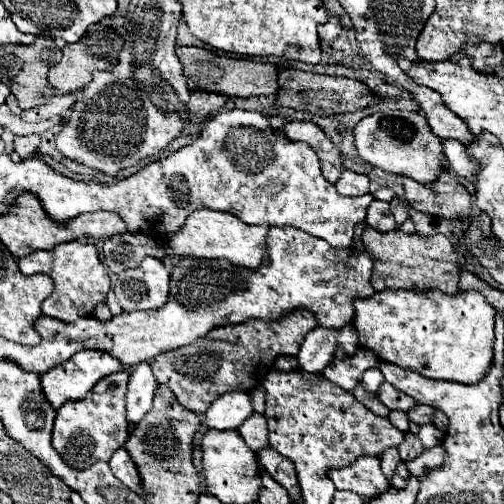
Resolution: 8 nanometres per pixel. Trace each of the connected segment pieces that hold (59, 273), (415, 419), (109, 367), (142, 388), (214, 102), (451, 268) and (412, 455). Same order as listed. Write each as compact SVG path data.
M68 241L50 251L34 251L18 261L22 275L46 273L54 281L54 291L42 301L42 313L62 321L76 321L78 317L88 317L98 303L106 301L110 291L110 277L98 259L96 247L90 243Z
M416 405L408 411L408 419L416 425L426 425L432 421L432 415L434 415L434 409L430 405Z
M80 351L76 355L72 355L68 361L56 365L54 369L50 369L48 373L44 373L40 377L40 385L42 385L42 391L48 399L48 403L54 407L54 409L60 409L66 401L78 401L78 399L84 399L86 393L94 387L96 381L100 381L102 377L110 375L110 373L116 373L120 371L122 365L116 363L116 359L110 359L108 353L98 353L98 351Z
M140 363L132 369L126 393L126 415L130 427L138 425L142 417L152 409L152 395L156 389L156 379L148 363Z
M192 91L188 103L188 119L194 123L202 123L210 117L212 111L218 111L226 103L226 95L220 93L206 93L206 91Z
M364 227L360 239L364 243L364 249L374 259L372 277L370 277L374 291L414 289L414 287L432 289L432 287L436 287L448 295L458 293L460 265L456 261L456 251L454 251L452 243L444 235L422 237L418 233L408 235L400 229L380 233L380 231L374 231L372 227Z
M406 433L406 439L398 447L398 451L400 451L402 461L410 461L410 459L416 459L424 451L424 447L422 447L422 443L418 441L418 437L414 433Z

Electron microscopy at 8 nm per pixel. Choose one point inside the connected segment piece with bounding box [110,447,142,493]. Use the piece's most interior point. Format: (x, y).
(122, 466)

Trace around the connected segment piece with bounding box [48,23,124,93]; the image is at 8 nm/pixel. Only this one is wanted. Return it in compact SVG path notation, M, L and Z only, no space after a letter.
M96 23L92 27L88 27L88 31L84 33L84 37L78 43L66 45L64 57L60 63L56 63L50 71L48 71L48 81L54 89L70 93L70 91L78 91L84 89L90 79L92 79L92 71L108 71L118 63L118 53L122 49L124 39L112 29L112 27L104 27L102 23Z

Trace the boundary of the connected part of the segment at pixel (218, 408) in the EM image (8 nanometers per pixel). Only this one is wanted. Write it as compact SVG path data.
M228 393L216 399L204 413L204 425L218 431L238 429L254 413L248 393Z

